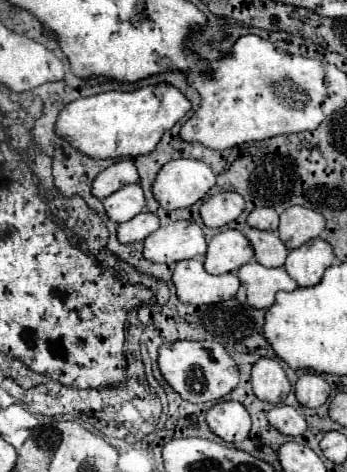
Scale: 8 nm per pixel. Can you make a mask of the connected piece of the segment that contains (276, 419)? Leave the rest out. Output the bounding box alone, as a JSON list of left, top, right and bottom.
[267,405,307,437]

